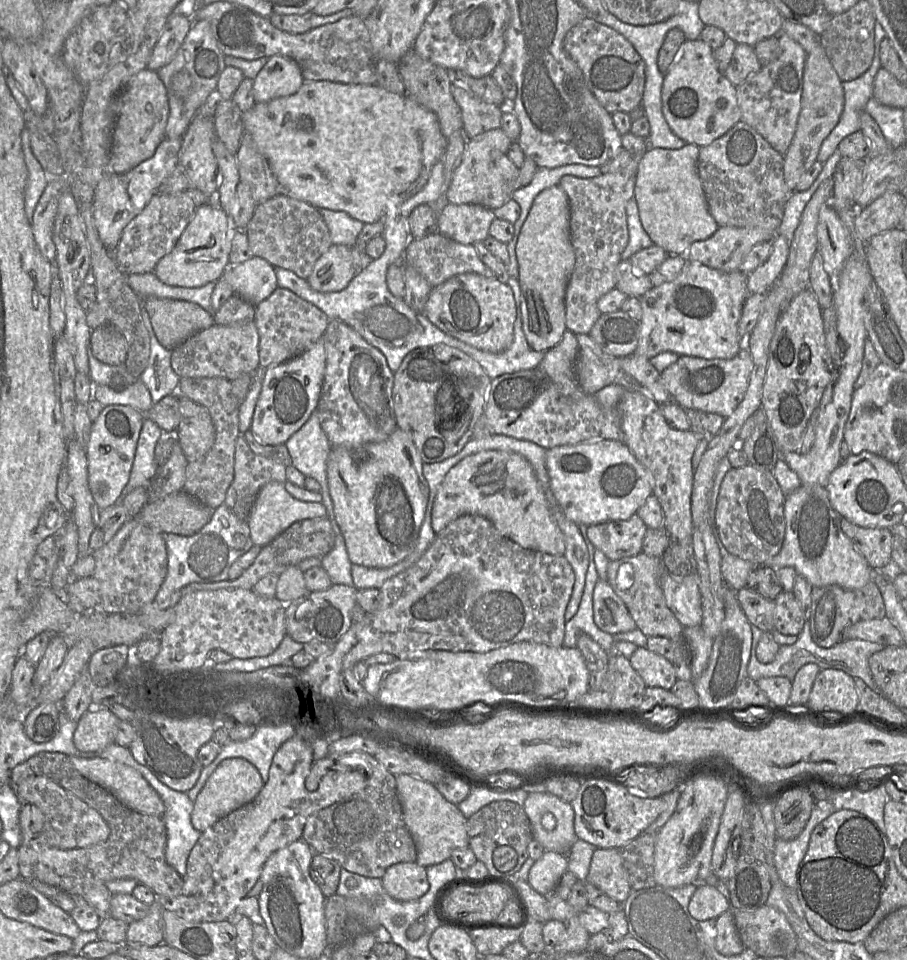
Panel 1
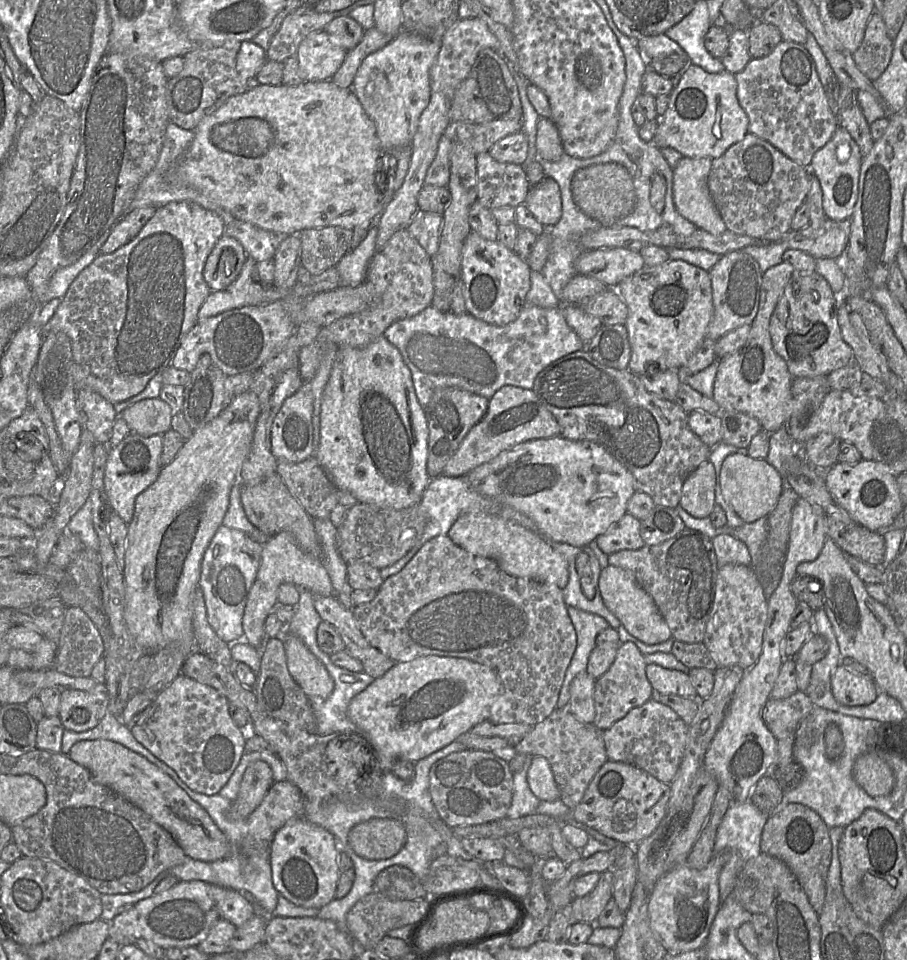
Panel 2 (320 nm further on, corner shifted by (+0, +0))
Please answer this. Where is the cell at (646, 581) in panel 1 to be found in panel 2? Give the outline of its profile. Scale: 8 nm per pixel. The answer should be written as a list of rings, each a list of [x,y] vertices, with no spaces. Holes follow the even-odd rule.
[[[685,528],[659,545],[639,550],[623,550],[608,555],[611,566],[631,571],[638,584],[653,598],[671,631],[672,638],[684,643],[703,643],[716,590],[718,563],[712,539]]]

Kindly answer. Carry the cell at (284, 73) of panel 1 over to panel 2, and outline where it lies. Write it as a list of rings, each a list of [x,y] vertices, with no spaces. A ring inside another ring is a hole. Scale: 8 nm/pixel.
[[[324,30],[309,34],[300,43],[295,54],[301,77],[305,82],[331,79],[344,62],[347,52],[346,49],[334,43]]]

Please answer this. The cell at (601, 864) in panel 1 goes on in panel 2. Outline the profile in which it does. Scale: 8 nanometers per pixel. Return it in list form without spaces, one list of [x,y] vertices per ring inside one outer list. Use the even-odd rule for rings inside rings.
[[[613,870],[601,873],[597,885],[590,893],[574,898],[568,910],[572,922],[596,925],[596,920],[613,897],[613,878]]]

